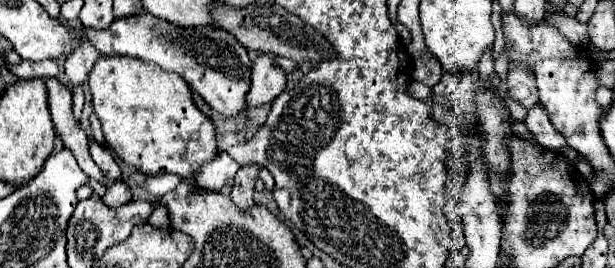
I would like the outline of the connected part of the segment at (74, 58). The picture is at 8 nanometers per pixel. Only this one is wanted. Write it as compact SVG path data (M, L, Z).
M84 44L82 48L78 48L64 64L66 68L66 78L72 82L73 90L73 112L74 118L80 121L82 108L84 106L84 92L82 92L82 84L86 82L94 62L98 60L98 52L90 46Z

